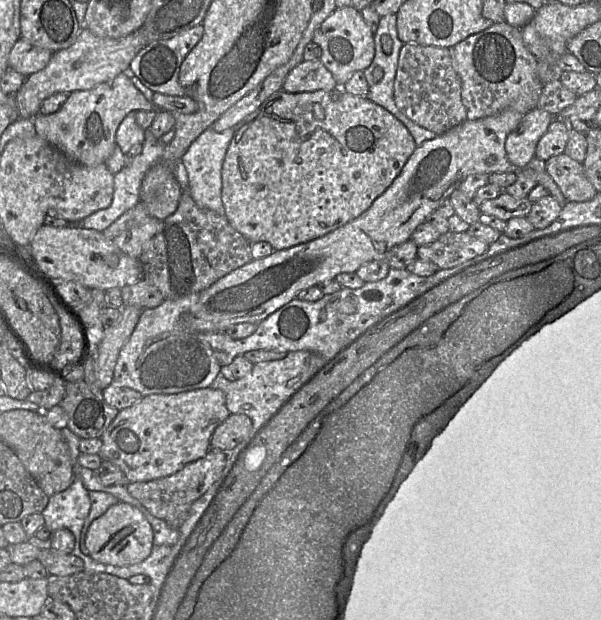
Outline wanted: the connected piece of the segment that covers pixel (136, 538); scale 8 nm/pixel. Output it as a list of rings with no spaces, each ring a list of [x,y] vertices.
[[[118,502],[96,518],[85,536],[89,555],[97,562],[113,566],[130,566],[145,560],[151,553],[153,530],[143,513],[126,502]]]

